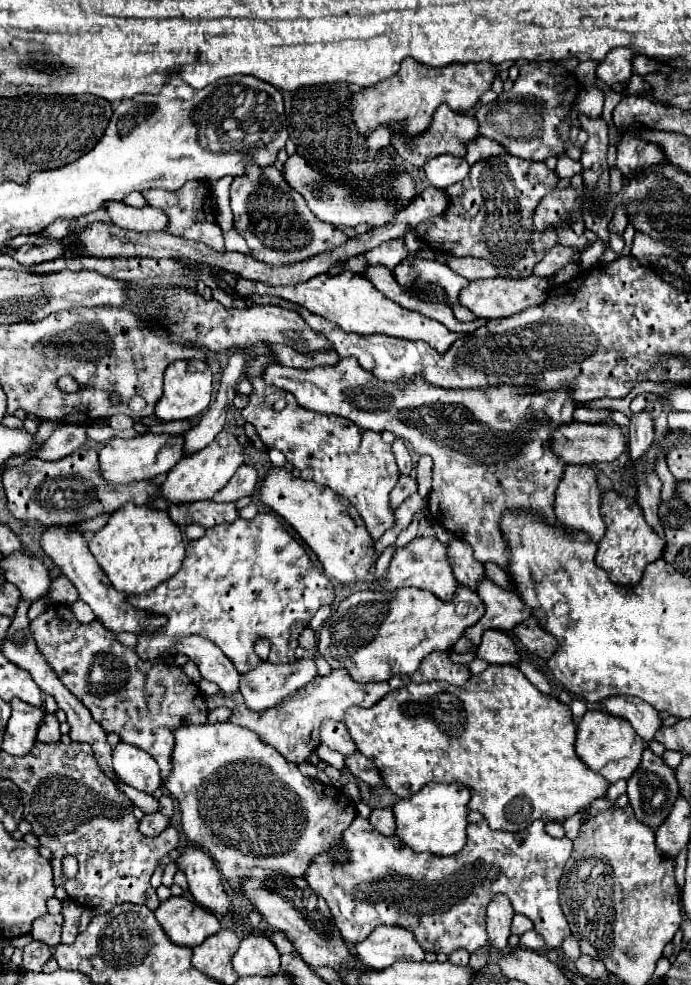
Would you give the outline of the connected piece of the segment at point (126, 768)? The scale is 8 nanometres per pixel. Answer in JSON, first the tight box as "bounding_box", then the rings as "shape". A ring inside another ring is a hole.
{"bounding_box":[112,742,162,794],"shape":[[[120,742],[114,748],[112,764],[118,778],[136,790],[154,794],[162,786],[158,764],[154,762],[154,758],[150,758],[150,754],[136,746]]]}

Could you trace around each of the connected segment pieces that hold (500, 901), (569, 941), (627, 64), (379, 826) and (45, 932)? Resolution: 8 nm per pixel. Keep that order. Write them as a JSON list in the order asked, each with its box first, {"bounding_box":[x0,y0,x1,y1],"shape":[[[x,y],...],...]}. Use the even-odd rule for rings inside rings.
[{"bounding_box":[488,894,514,950],"shape":[[[496,894],[492,902],[488,904],[488,942],[496,950],[508,948],[508,936],[510,936],[510,924],[512,924],[514,908],[510,906],[510,900],[504,894]]]},{"bounding_box":[562,936,580,960],"shape":[[[568,936],[568,938],[562,942],[562,952],[564,952],[570,960],[576,960],[576,958],[580,956],[580,946],[578,946],[578,942],[576,942],[572,936]]]},{"bounding_box":[596,48,634,86],"shape":[[[614,48],[602,62],[598,62],[596,76],[602,78],[608,86],[628,82],[632,76],[632,56],[634,52],[628,48]]]},{"bounding_box":[368,810,396,836],"shape":[[[372,810],[372,814],[368,816],[368,820],[374,826],[374,830],[378,830],[384,836],[392,836],[394,830],[396,830],[392,810]]]},{"bounding_box":[32,914,64,948],"shape":[[[46,914],[46,916],[38,918],[38,920],[34,920],[34,924],[32,924],[32,938],[44,942],[50,948],[56,948],[60,944],[62,924],[64,924],[62,914],[56,914],[56,916]]]}]

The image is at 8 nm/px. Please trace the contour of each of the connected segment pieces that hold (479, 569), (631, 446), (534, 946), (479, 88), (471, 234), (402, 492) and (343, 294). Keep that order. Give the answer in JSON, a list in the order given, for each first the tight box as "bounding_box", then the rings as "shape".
[{"bounding_box":[446,538,484,590],"shape":[[[450,538],[446,544],[446,556],[450,558],[454,578],[458,578],[460,584],[476,590],[478,582],[484,578],[484,566],[472,556],[472,548],[460,538]]]},{"bounding_box":[628,412,654,462],"shape":[[[648,412],[634,414],[632,424],[628,426],[628,450],[632,462],[636,462],[648,452],[648,448],[652,446],[652,438],[654,438],[654,424],[650,420],[650,414]]]},{"bounding_box":[520,930,546,950],"shape":[[[534,930],[522,934],[522,938],[520,938],[520,946],[522,946],[522,948],[530,948],[530,950],[546,950],[544,940],[542,940]]]},{"bounding_box":[352,58,498,136],"shape":[[[406,58],[398,74],[354,94],[352,120],[360,136],[368,136],[380,124],[394,124],[398,120],[408,120],[408,134],[418,134],[430,124],[432,114],[440,104],[446,104],[458,112],[468,112],[474,108],[478,98],[490,90],[496,74],[498,66],[490,64],[448,64],[442,68],[430,68],[414,58]]]},{"bounding_box":[416,152,560,278],"shape":[[[506,152],[488,160],[480,160],[470,168],[468,182],[446,188],[446,192],[450,194],[450,208],[440,216],[418,224],[416,234],[436,252],[448,252],[452,256],[486,258],[488,262],[494,262],[494,266],[498,266],[498,276],[508,278],[508,270],[516,270],[518,278],[532,276],[534,264],[538,264],[544,258],[544,254],[558,244],[556,230],[538,232],[532,228],[532,218],[538,202],[546,194],[550,194],[550,190],[556,188],[558,180],[560,178],[556,176],[556,172],[550,170],[544,162],[526,162]]]},{"bounding_box":[390,476,418,510],"shape":[[[400,476],[400,480],[398,480],[398,484],[392,488],[392,492],[390,492],[390,506],[392,506],[392,510],[394,508],[398,508],[410,494],[414,494],[418,490],[418,484],[416,484],[416,480],[412,478],[412,476]]]},{"bounding_box":[236,272,462,354],"shape":[[[342,272],[338,276],[328,276],[328,274],[318,274],[306,282],[300,282],[296,286],[270,286],[264,282],[256,280],[244,280],[240,278],[236,282],[236,290],[240,298],[250,298],[250,296],[276,296],[288,302],[294,302],[312,314],[318,314],[334,324],[338,324],[346,332],[356,332],[356,334],[386,334],[386,336],[398,336],[406,340],[424,340],[428,342],[434,350],[440,350],[442,354],[462,336],[462,332],[450,332],[444,324],[430,320],[422,316],[420,312],[412,312],[402,308],[400,304],[388,300],[384,294],[380,294],[372,282],[368,282],[364,276]]]}]

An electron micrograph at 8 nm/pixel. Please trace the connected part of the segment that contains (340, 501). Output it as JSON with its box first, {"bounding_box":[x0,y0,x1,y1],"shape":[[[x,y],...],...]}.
{"bounding_box":[260,468,374,582],"shape":[[[270,468],[260,480],[260,502],[280,514],[318,556],[328,578],[356,582],[374,566],[374,542],[356,508],[334,490],[310,480],[294,478],[286,468]]]}

